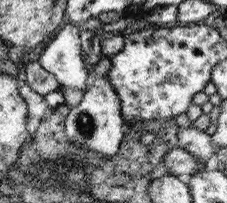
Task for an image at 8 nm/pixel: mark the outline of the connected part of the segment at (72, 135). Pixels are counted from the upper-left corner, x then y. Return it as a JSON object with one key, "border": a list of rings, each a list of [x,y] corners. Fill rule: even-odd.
{"border":[[[104,53],[92,67],[92,84],[82,96],[77,106],[72,107],[65,116],[63,129],[68,142],[76,144],[81,151],[99,154],[101,157],[111,157],[117,150],[123,137],[124,122],[121,117],[118,96],[114,94],[110,82],[106,80],[110,69],[110,59]]]}

